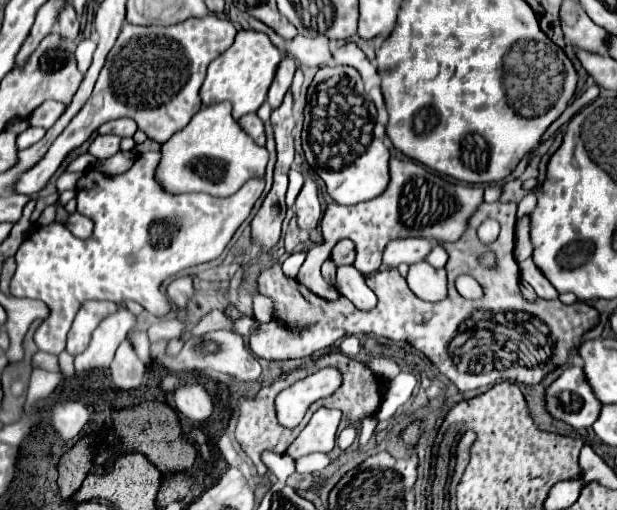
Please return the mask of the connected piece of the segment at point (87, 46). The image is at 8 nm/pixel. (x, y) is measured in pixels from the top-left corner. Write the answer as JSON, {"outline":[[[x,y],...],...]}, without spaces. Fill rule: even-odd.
{"outline":[[[88,38],[82,40],[82,42],[76,46],[76,60],[78,60],[78,68],[80,68],[82,74],[88,70],[90,62],[92,62],[94,50],[96,50],[96,44],[94,44],[92,40],[88,40]]]}

